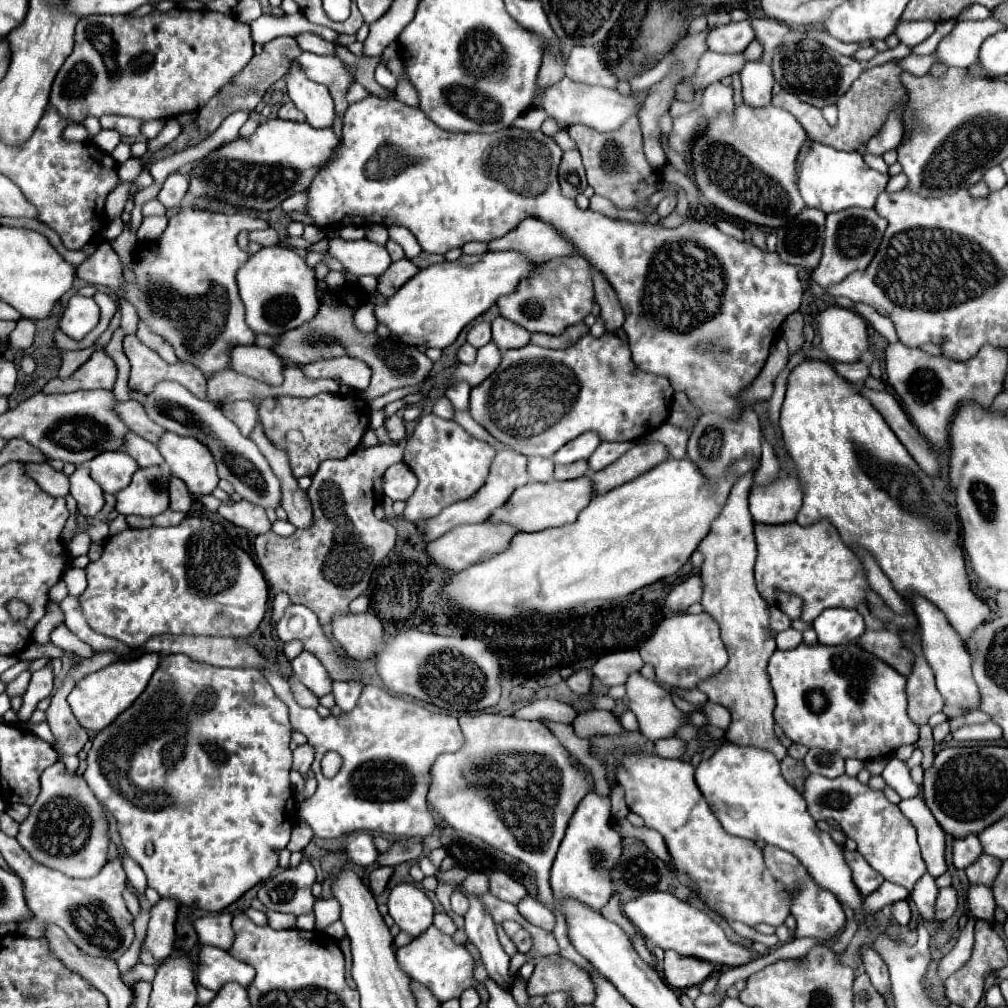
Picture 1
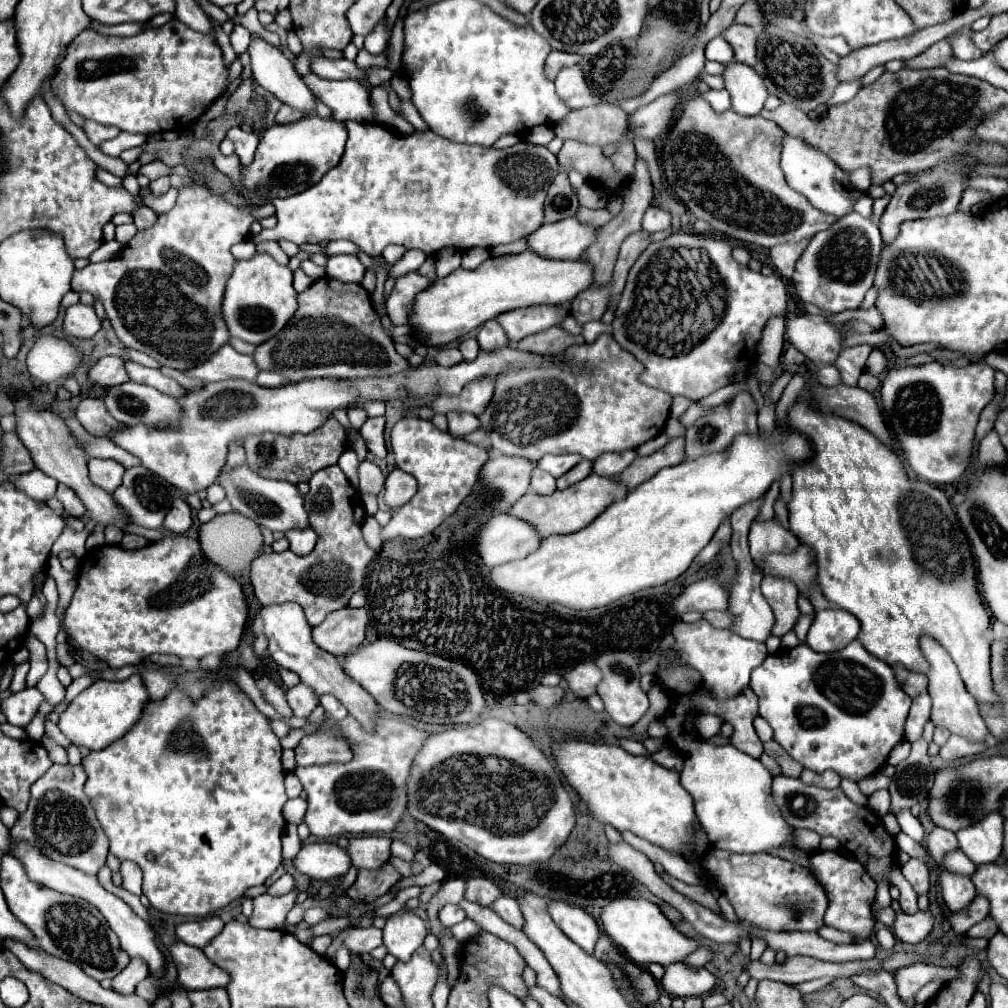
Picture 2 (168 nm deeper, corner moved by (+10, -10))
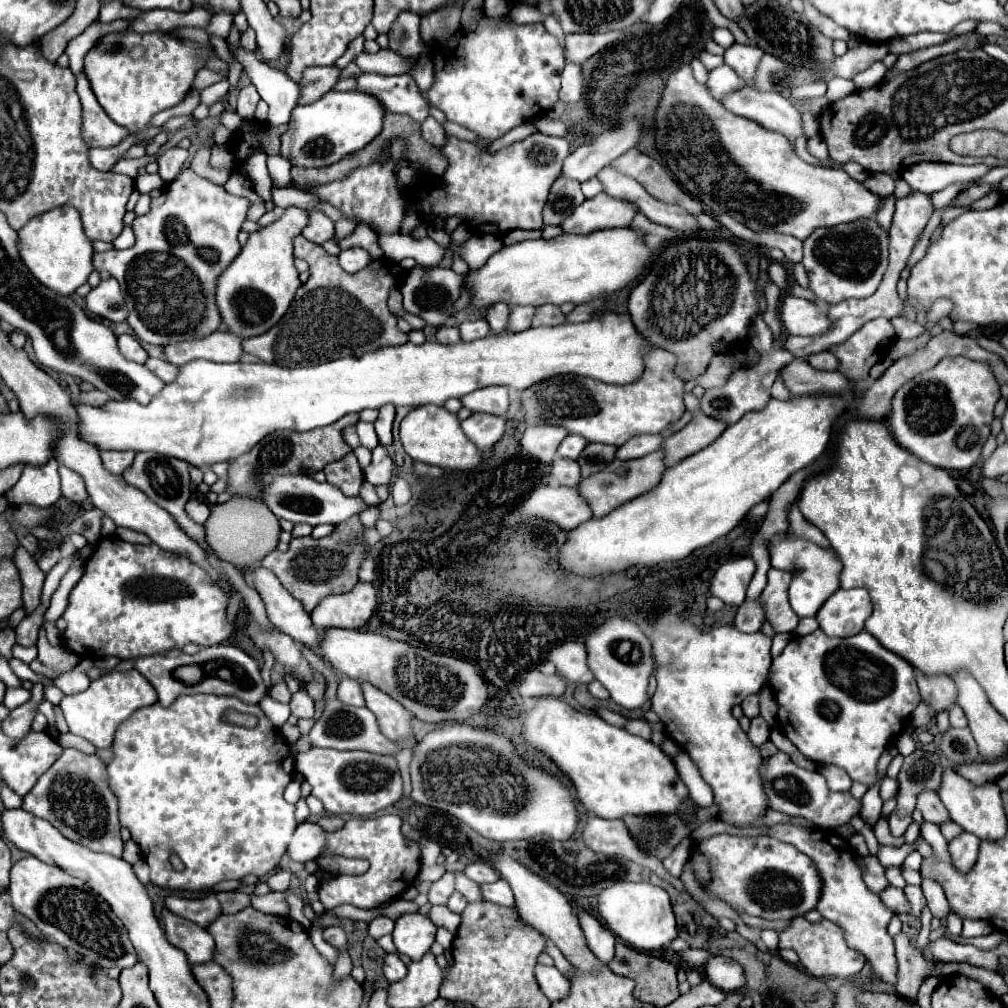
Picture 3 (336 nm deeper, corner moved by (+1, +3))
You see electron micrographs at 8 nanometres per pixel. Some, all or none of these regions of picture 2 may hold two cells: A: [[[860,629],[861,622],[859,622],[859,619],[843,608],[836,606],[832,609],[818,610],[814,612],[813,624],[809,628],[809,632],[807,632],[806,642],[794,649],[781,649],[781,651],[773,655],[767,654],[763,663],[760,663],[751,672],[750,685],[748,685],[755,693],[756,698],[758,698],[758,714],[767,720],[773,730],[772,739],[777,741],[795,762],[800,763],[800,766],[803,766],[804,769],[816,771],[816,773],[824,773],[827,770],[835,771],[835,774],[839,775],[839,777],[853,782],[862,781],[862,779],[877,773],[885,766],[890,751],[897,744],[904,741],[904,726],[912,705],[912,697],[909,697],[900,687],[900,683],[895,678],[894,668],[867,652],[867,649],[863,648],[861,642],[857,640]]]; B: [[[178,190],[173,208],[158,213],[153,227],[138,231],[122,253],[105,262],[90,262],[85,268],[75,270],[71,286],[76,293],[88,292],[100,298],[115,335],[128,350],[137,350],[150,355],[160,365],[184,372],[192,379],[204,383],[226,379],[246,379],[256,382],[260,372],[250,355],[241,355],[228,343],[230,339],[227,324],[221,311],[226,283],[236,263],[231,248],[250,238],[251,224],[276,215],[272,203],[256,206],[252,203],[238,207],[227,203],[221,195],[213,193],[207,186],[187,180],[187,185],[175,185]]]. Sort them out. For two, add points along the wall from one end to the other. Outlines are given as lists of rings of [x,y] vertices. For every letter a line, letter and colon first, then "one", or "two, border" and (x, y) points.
A: two, border (856, 640), (853, 639), (839, 650), (832, 652), (818, 652), (813, 650), (806, 642)
B: two, border (226, 344), (223, 344), (198, 365), (192, 366), (184, 372)

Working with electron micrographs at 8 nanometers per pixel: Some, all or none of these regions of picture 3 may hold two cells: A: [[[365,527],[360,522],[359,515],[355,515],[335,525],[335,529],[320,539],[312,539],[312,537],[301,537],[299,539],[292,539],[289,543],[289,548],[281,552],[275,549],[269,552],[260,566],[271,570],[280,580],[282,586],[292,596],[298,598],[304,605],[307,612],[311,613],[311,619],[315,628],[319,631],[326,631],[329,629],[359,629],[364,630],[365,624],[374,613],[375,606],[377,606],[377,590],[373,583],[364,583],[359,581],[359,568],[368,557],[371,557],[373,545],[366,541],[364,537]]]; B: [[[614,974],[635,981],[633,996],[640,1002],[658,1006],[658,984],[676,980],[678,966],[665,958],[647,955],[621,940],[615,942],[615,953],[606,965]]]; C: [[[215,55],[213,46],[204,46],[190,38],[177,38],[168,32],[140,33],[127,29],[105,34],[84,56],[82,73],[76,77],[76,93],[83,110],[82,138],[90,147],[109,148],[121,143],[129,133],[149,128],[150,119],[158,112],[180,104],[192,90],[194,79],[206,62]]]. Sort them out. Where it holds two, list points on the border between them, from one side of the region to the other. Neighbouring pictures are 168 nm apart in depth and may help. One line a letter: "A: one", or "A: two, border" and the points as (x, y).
A: two, border (359, 581), (349, 591), (324, 597), (311, 612)
B: one
C: two, border (83, 72), (99, 105), (129, 132)

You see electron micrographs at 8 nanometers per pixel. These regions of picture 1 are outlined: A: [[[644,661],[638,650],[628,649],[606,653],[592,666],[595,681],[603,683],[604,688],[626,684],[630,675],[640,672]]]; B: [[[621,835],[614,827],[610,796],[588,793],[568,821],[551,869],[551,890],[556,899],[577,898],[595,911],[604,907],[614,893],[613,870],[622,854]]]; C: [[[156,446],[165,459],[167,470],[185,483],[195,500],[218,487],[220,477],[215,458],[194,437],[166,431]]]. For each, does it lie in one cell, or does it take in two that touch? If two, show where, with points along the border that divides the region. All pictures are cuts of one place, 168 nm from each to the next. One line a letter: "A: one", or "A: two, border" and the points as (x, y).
A: one
B: one
C: one

